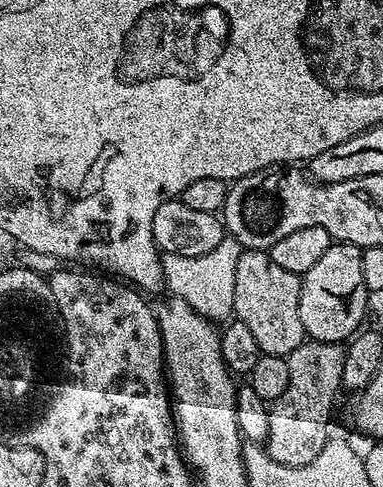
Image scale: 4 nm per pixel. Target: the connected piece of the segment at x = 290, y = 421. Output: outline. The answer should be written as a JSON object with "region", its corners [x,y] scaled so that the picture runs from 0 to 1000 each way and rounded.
{"region":[[[802,696],[765,725],[744,731],[755,749],[755,795],[702,836],[702,881],[692,924],[697,936],[747,959],[807,955],[859,908],[854,875],[875,836],[875,801],[896,795],[890,749],[898,715],[880,704]]]}

